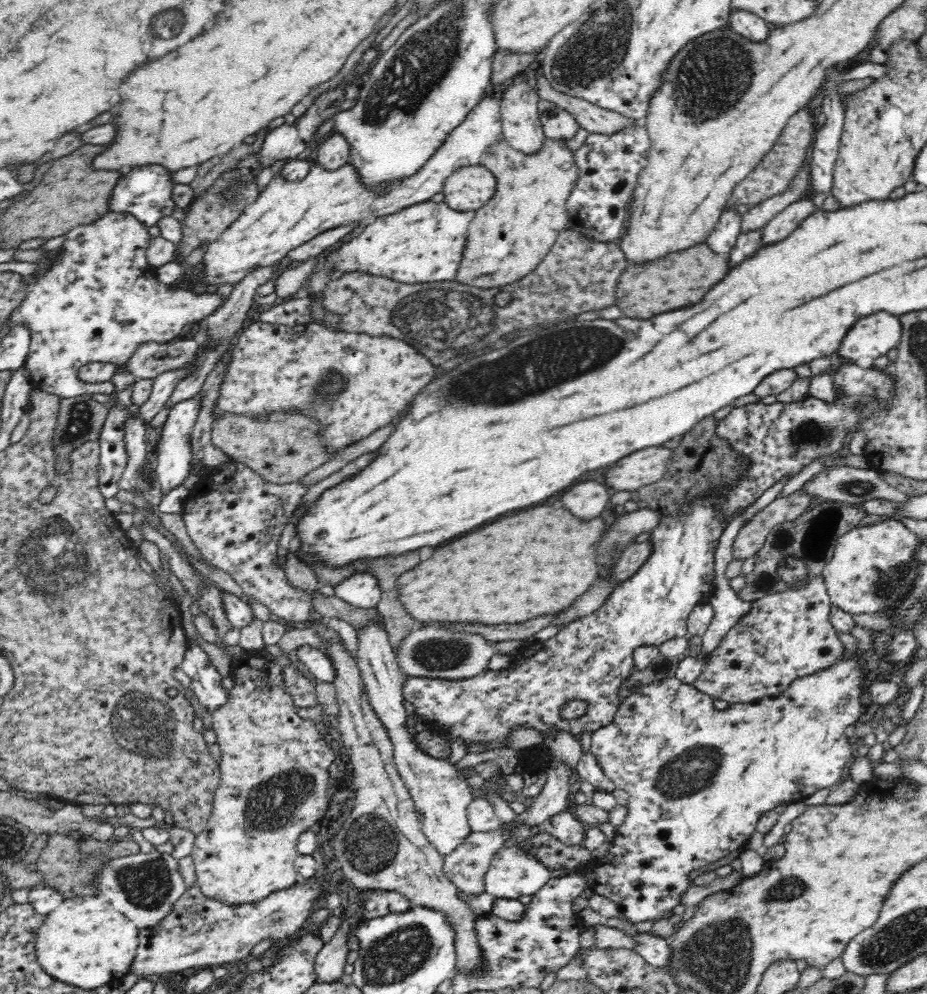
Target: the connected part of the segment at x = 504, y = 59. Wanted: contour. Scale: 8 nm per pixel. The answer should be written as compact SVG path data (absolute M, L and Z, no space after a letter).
M496 53L493 56L492 75L490 78L490 87L495 89L507 82L516 74L525 71L534 60L534 53L519 54L516 53Z

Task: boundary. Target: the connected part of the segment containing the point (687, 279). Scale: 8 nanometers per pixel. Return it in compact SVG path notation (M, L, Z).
M698 244L686 250L676 252L672 258L658 258L654 262L644 262L644 264L628 264L628 270L622 274L622 278L618 280L618 290L616 290L616 306L622 310L624 316L628 318L652 318L654 314L660 312L668 312L674 308L682 308L682 306L690 306L702 300L702 294L706 294L714 284L718 284L726 274L728 274L728 256L720 256L716 252L712 252L706 244Z

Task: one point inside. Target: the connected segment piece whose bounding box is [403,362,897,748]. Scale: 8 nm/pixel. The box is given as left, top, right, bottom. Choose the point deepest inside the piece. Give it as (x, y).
(588, 660)

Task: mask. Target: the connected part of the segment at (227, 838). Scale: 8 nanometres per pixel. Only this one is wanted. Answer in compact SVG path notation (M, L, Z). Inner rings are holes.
M259 649L245 650L240 658L232 660L231 672L234 677L234 688L230 690L228 702L211 714L211 726L216 732L217 743L221 748L221 761L219 762L221 780L219 787L215 790L213 809L206 829L196 837L190 855L195 866L197 878L195 885L198 886L204 896L215 898L220 902L227 902L227 904L246 904L246 902L262 900L262 898L266 898L269 894L278 890L290 888L299 880L300 874L294 866L295 858L300 855L297 851L298 839L302 833L308 832L312 826L318 823L329 809L330 798L332 797L329 791L334 779L330 777L328 768L334 760L334 750L328 747L328 744L324 741L324 736L320 733L322 725L314 723L314 721L304 720L298 716L294 701L285 692L283 686L283 668L262 657Z

